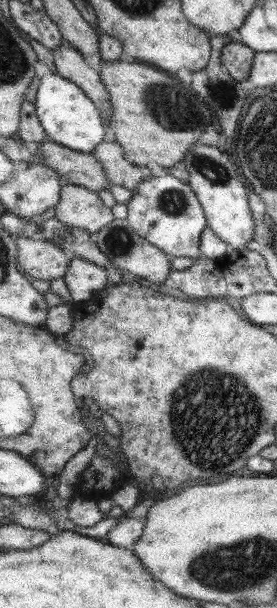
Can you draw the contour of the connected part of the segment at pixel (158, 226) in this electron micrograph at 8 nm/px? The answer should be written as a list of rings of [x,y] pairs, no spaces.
[[[166,174],[161,177],[147,176],[141,180],[132,190],[131,197],[124,205],[127,211],[125,219],[136,234],[143,237],[150,245],[173,257],[189,257],[197,259],[200,256],[201,233],[207,228],[205,215],[200,202],[196,200],[195,193],[185,182]]]

